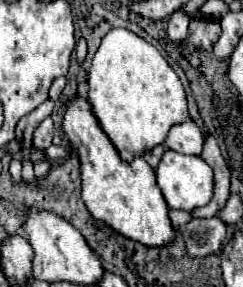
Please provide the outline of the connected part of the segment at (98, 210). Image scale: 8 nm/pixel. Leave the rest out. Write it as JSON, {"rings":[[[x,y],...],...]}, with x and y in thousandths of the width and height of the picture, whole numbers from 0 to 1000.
{"rings":[[[313,338],[280,359],[263,401],[263,456],[288,477],[288,505],[313,512],[337,575],[337,693],[387,763],[428,770],[494,819],[576,840],[609,861],[675,861],[716,840],[716,791],[691,749],[691,707],[642,645],[634,589],[560,547],[543,568],[502,568],[469,505],[412,449],[370,359]]]}

